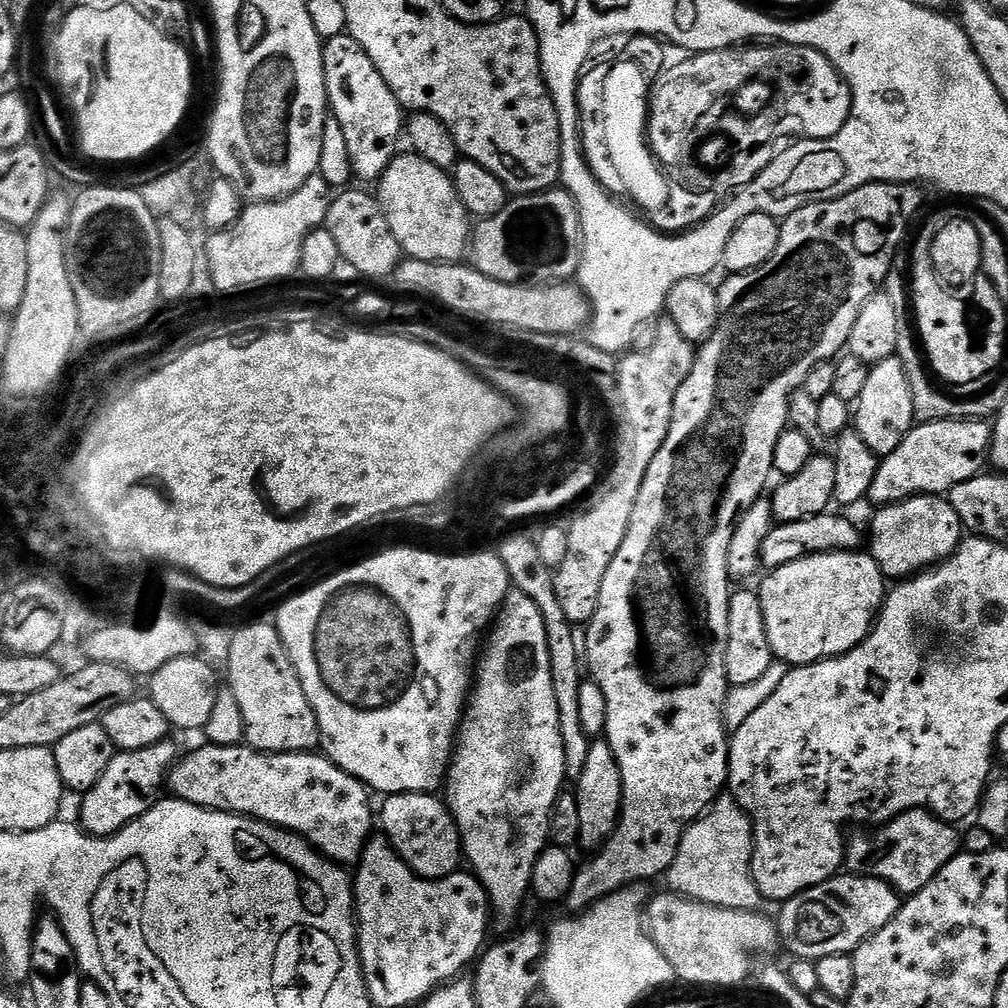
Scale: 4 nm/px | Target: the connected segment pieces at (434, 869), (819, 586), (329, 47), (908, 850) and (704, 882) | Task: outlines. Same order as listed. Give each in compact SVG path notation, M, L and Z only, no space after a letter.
M397 792L395 794L389 795L387 797L388 800L384 804L384 809L379 809L378 812L378 824L380 824L384 829L382 829L383 835L386 837L389 844L391 844L392 848L395 850L397 854L399 854L401 860L404 861L404 864L408 867L409 870L415 872L416 875L421 876L424 880L440 880L444 876L451 876L453 872L457 871L461 867L462 864L462 841L460 839L460 831L458 830L458 826L456 825L455 818L452 817L451 812L448 810L448 805L445 803L443 799L439 800L439 795L429 794L426 792Z
M864 550L819 552L798 558L781 568L773 568L767 575L764 585L758 588L766 634L770 638L773 657L789 666L831 660L834 656L844 656L850 649L858 647L872 631L886 595L885 574L878 562L874 562L872 555Z
M350 35L335 36L323 41L324 77L328 91L328 106L331 115L336 116L342 126L346 147L350 150L352 174L357 181L379 181L384 167L398 155L396 139L401 139L406 116L398 98L386 86L382 74L370 62L366 50L354 42Z
M917 806L895 816L875 829L876 837L872 841L849 835L844 850L847 871L858 876L874 875L905 897L922 890L922 886L929 884L962 848L961 833L956 833L949 821L928 812L931 811Z
M721 794L707 812L684 830L678 854L666 873L667 887L710 906L730 910L756 910L762 897L752 877L752 821L731 794Z

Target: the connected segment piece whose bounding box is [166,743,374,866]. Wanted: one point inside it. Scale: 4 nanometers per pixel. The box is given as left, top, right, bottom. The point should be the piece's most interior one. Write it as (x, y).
(306, 793)

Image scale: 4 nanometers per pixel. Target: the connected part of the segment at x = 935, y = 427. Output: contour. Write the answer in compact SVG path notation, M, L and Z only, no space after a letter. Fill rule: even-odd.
M929 420L927 422L917 423L910 430L910 434L906 434L906 438L902 442L902 446L898 446L898 450L894 450L890 455L883 457L879 461L874 484L870 486L867 499L873 500L873 505L883 506L885 504L897 504L900 500L908 500L912 496L938 496L946 494L954 486L958 486L958 482L966 482L970 478L981 475L985 471L984 463L987 465L990 460L992 451L992 424L984 420Z

